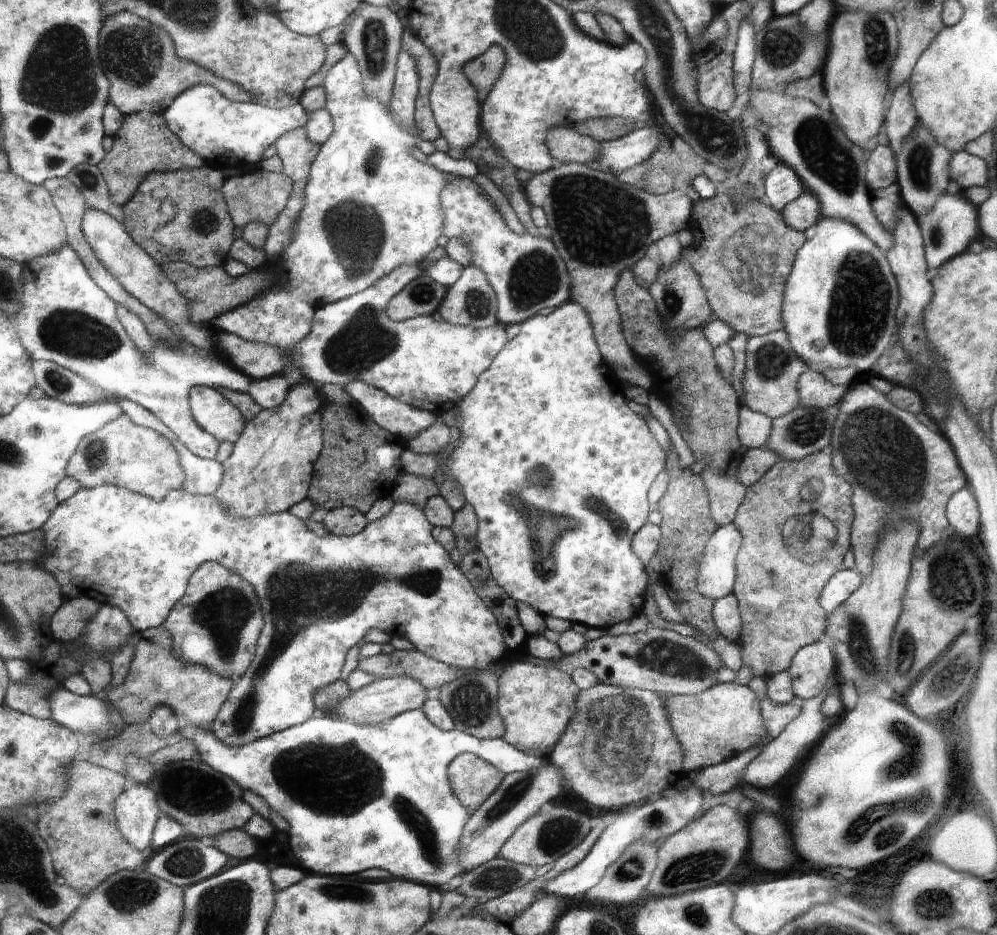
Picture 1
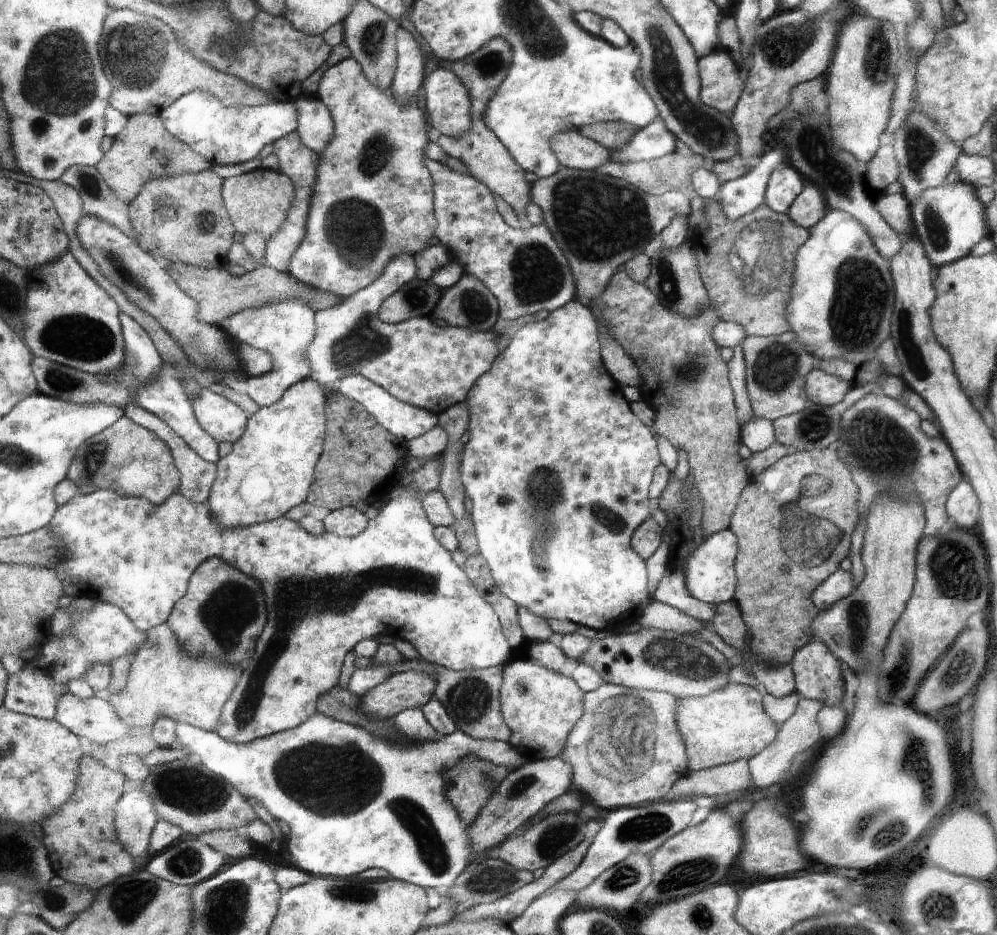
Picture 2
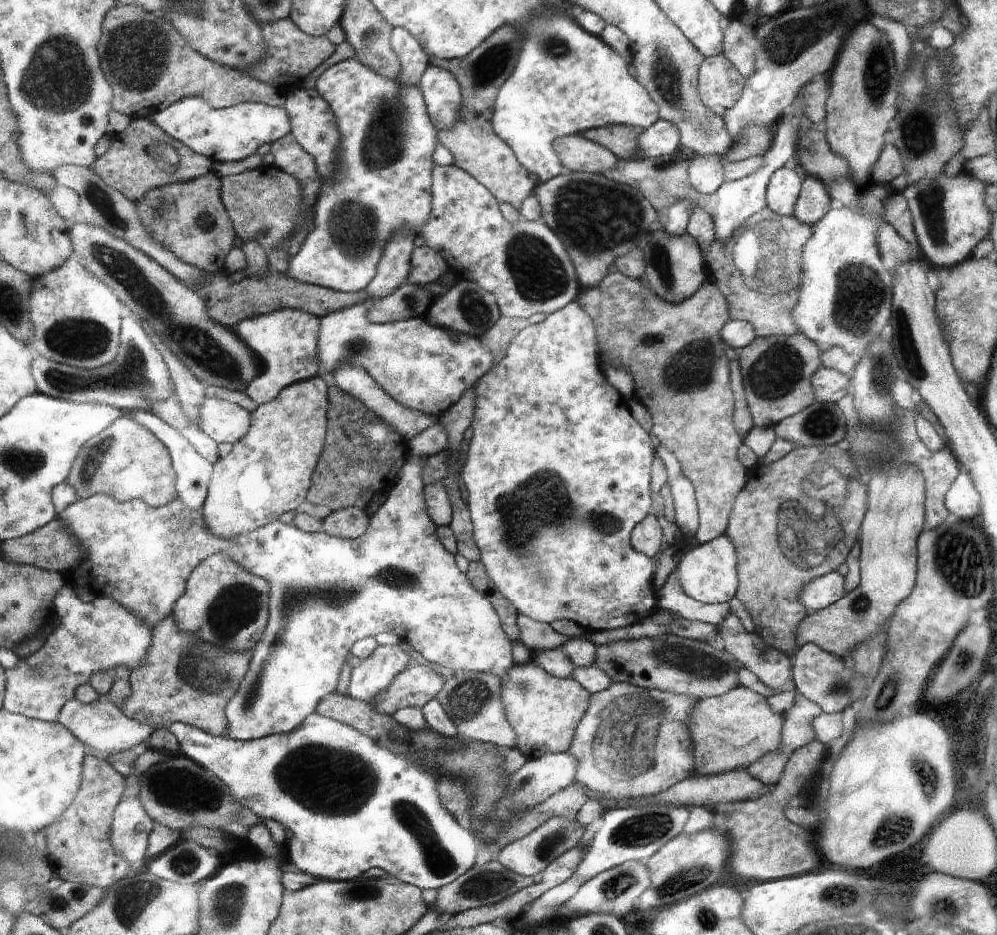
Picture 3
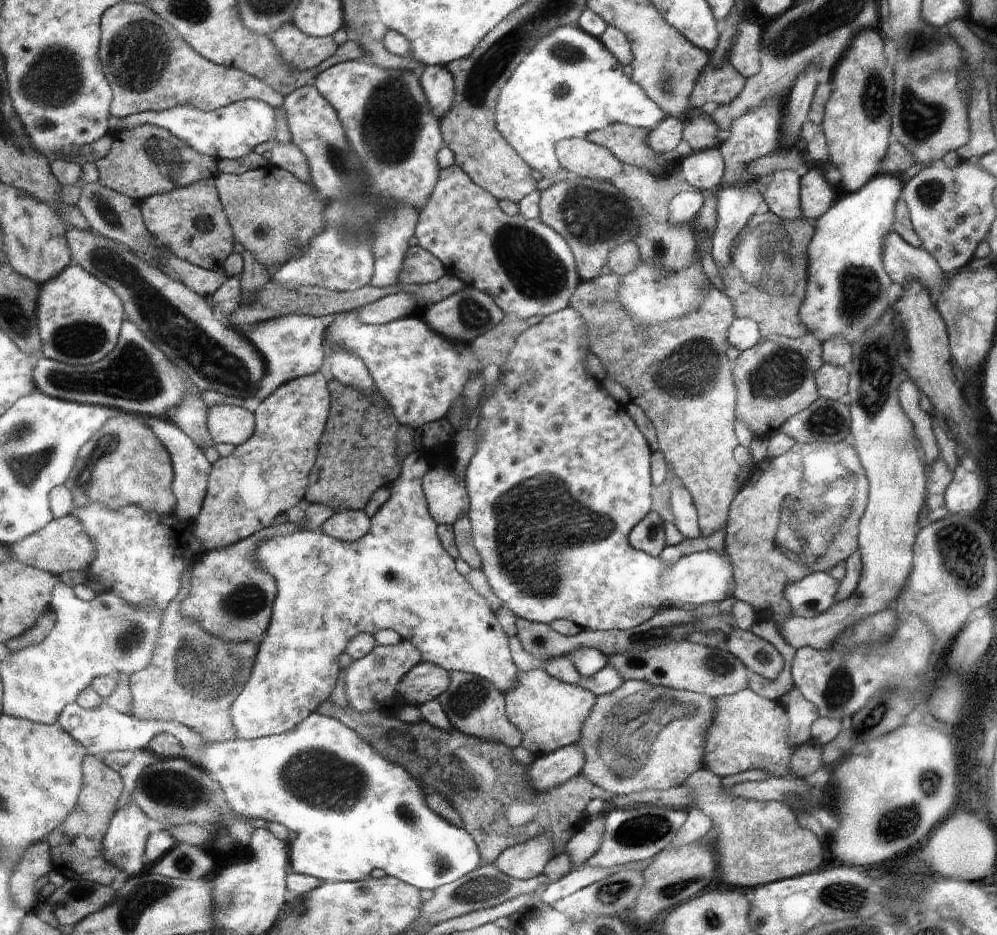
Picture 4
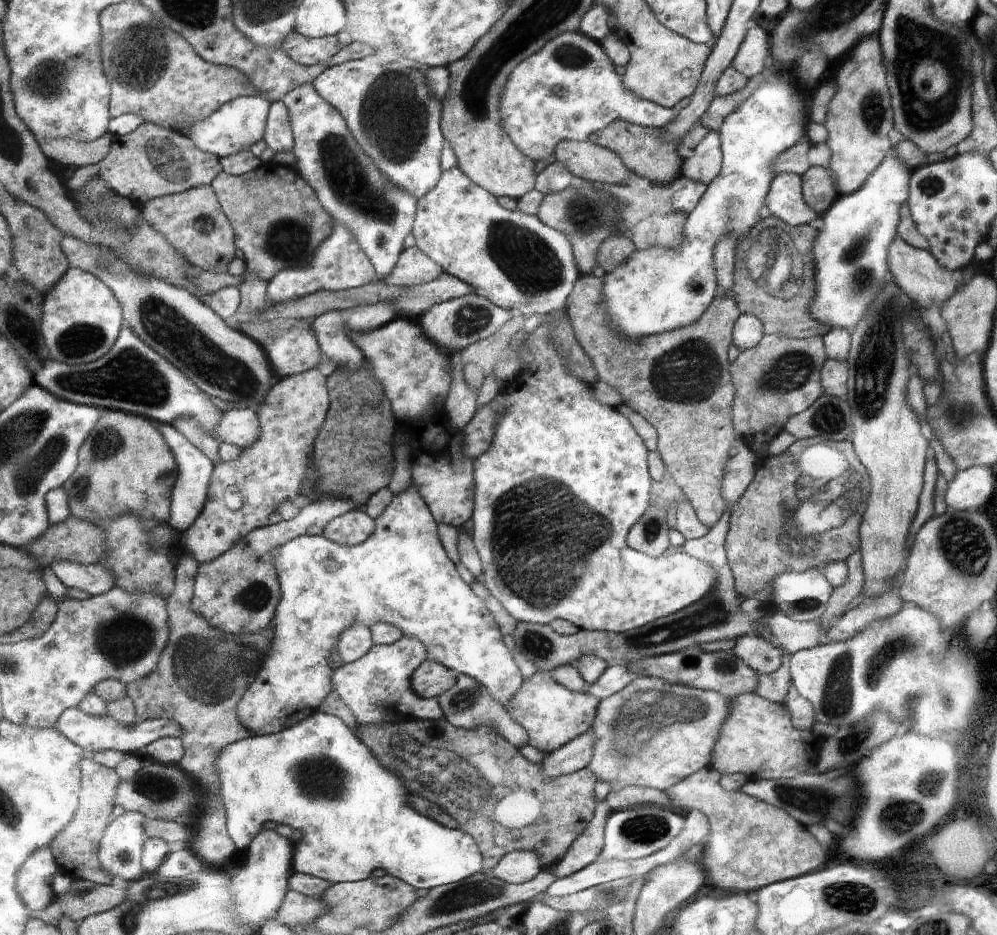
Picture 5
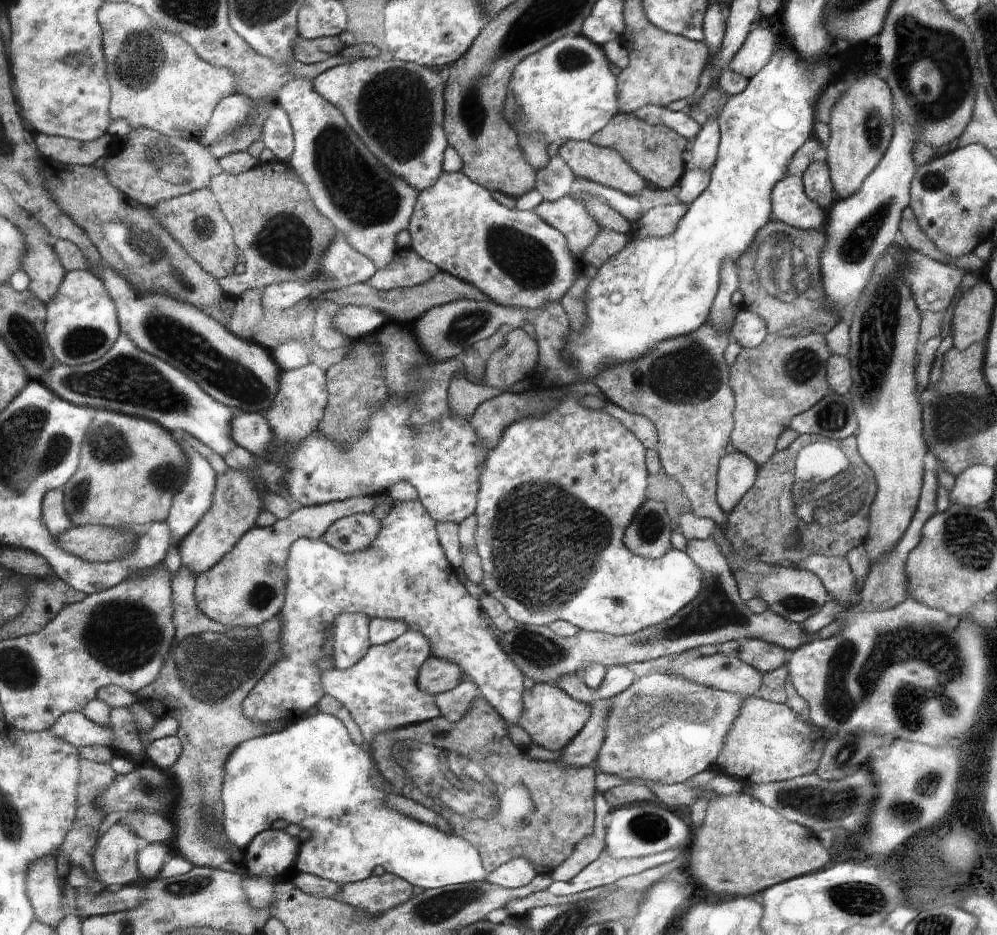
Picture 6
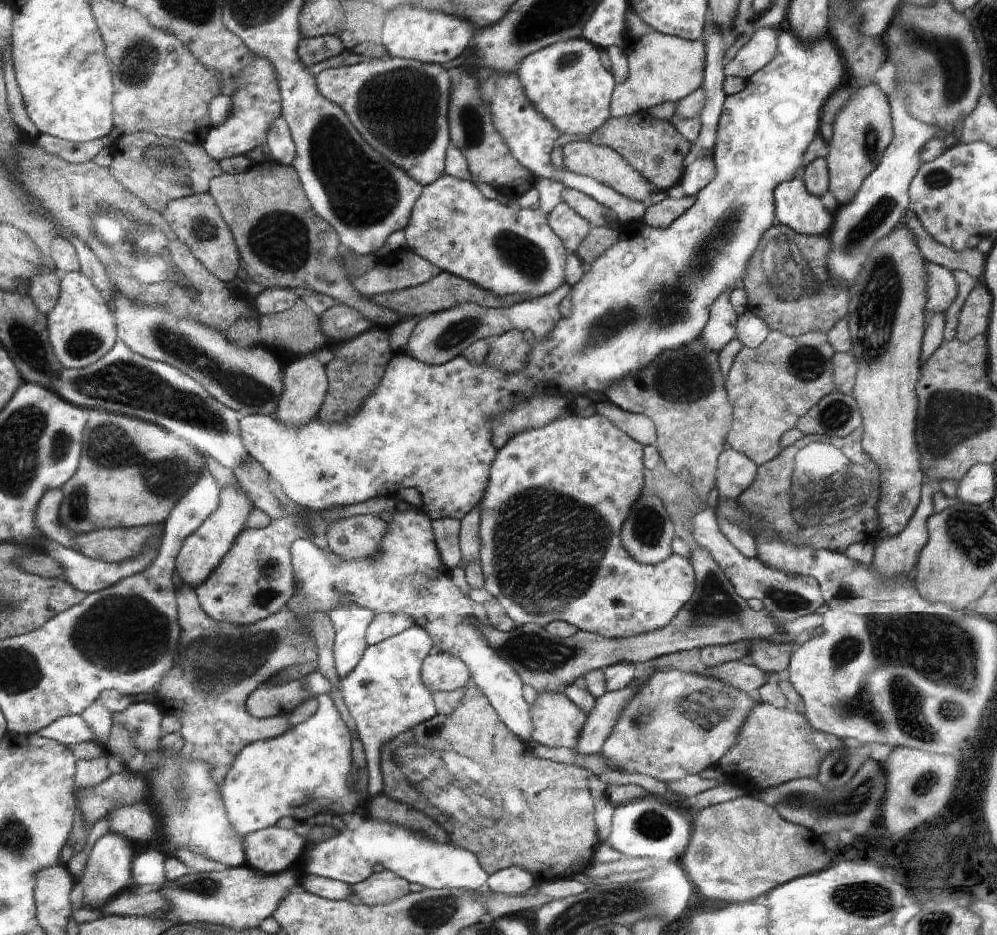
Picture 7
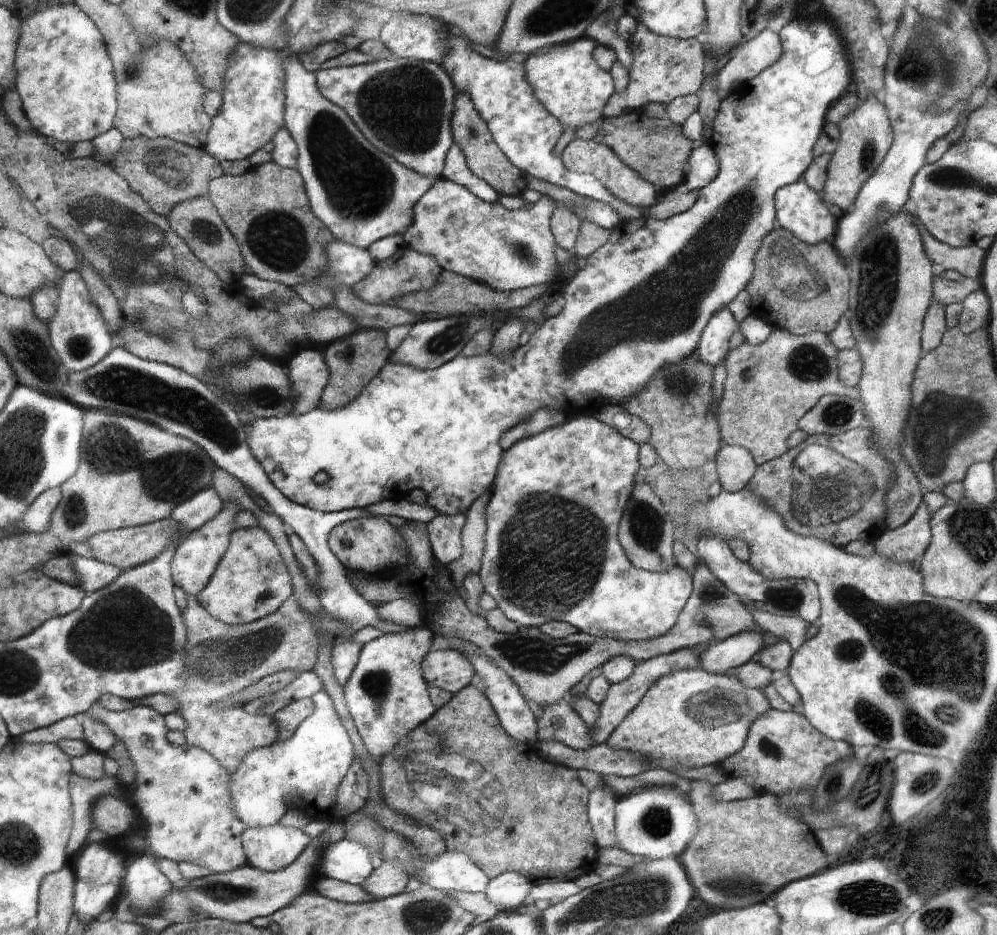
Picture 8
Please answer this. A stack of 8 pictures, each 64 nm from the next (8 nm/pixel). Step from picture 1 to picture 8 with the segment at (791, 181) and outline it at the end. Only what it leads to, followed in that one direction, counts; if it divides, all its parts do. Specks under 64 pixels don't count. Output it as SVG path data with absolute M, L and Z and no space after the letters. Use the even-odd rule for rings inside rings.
M800 177L794 184L778 188L774 194L774 208L777 226L789 230L804 244L818 244L822 240L832 243L836 233L836 222L830 214L830 208L818 198L818 194L807 185L807 181Z

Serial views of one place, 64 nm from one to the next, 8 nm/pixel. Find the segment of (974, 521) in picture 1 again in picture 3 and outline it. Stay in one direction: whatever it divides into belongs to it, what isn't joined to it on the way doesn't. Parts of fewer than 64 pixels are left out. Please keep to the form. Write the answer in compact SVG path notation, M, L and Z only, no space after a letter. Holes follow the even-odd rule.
M965 468L959 470L960 478L956 478L956 486L948 490L948 510L954 518L974 520L981 506L981 496L975 486L973 476Z

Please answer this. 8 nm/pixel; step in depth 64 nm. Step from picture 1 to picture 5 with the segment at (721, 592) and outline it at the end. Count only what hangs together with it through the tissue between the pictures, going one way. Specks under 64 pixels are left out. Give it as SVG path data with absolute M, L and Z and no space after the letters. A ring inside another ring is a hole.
M563 311L562 313L551 313L549 317L544 318L542 324L534 332L528 334L524 346L518 352L520 360L522 360L522 370L503 391L510 400L510 406L506 408L506 416L500 418L490 448L484 454L480 454L478 458L474 458L472 478L475 482L475 508L472 510L470 519L472 521L472 542L480 555L483 578L488 590L494 598L499 599L508 614L511 614L518 623L522 621L546 625L555 619L564 619L575 624L579 629L616 632L616 634L626 633L694 605L695 602L706 598L708 594L712 594L712 590L716 590L716 572L710 564L682 552L671 551L670 554L666 553L662 557L654 558L635 551L626 544L629 530L648 510L648 498L650 498L650 486L652 486L648 466L646 466L646 454L649 451L646 450L646 446L634 426L630 424L630 420L614 407L596 402L592 398L594 386L586 388L580 382L580 378L576 378L570 372L566 354L562 350L556 350L550 339L551 331L554 330L554 326L550 326L550 324L556 318L568 322L568 326L572 327L572 318L568 312Z

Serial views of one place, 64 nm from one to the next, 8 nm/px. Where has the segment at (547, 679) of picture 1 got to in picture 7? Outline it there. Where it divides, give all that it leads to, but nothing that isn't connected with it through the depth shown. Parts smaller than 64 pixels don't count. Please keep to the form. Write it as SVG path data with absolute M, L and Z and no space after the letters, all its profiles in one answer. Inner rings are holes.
M542 692L530 706L531 740L550 747L572 749L578 744L587 714L561 692Z

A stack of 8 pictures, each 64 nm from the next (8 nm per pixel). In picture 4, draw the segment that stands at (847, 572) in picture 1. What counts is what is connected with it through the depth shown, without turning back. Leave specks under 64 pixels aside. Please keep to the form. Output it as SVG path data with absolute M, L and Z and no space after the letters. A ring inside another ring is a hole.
M812 572L798 582L790 582L784 590L794 617L814 618L826 612L839 593L840 580L828 573Z

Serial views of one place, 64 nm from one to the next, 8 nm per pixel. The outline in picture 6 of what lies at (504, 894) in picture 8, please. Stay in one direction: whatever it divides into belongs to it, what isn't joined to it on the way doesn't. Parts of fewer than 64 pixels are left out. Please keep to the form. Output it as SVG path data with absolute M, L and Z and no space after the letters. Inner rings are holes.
M510 858L498 869L487 873L486 881L502 888L520 888L532 882L538 874L537 870L534 862L528 862L528 858Z

